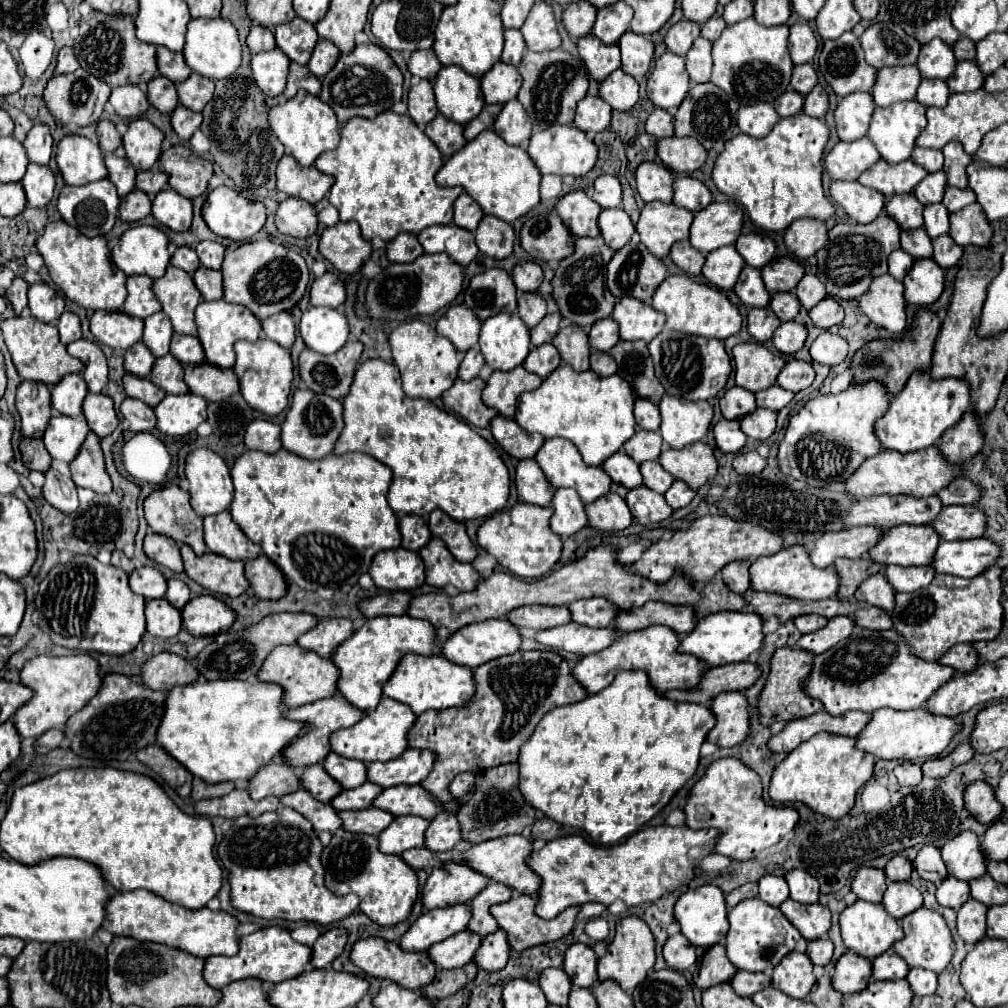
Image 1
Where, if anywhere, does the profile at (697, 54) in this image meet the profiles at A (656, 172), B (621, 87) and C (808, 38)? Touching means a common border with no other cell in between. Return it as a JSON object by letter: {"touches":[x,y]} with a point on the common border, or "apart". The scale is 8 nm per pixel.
{"A":"apart","B":"apart","C":"apart"}

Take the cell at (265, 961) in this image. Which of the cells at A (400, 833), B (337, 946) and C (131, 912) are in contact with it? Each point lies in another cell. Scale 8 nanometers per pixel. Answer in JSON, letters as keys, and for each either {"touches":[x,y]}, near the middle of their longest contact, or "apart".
{"A":"apart","B":{"touches":[310,957]},"C":{"touches":[226,955]}}

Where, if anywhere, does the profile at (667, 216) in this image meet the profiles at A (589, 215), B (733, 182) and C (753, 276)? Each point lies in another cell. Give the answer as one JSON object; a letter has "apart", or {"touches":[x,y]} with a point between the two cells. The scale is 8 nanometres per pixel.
{"A":"apart","B":"apart","C":"apart"}

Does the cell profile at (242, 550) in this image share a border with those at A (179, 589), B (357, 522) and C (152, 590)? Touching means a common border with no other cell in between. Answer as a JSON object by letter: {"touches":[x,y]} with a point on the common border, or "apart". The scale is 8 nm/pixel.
{"A":"apart","B":{"touches":[243,532]},"C":"apart"}

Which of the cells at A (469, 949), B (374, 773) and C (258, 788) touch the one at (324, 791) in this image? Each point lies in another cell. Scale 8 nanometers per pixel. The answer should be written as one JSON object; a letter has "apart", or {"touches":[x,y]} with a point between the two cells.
{"A":"apart","B":"apart","C":{"touches":[299,779]}}

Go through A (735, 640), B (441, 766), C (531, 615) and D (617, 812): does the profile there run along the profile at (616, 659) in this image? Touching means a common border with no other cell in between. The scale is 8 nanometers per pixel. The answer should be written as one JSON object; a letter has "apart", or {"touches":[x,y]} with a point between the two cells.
{"A":{"touches":[689,654]},"B":{"touches":[578,681]},"C":"apart","D":{"touches":[630,670]}}

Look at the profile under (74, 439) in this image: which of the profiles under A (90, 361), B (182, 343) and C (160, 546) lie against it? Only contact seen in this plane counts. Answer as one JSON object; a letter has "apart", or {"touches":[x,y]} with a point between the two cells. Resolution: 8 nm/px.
{"A":"apart","B":"apart","C":"apart"}

